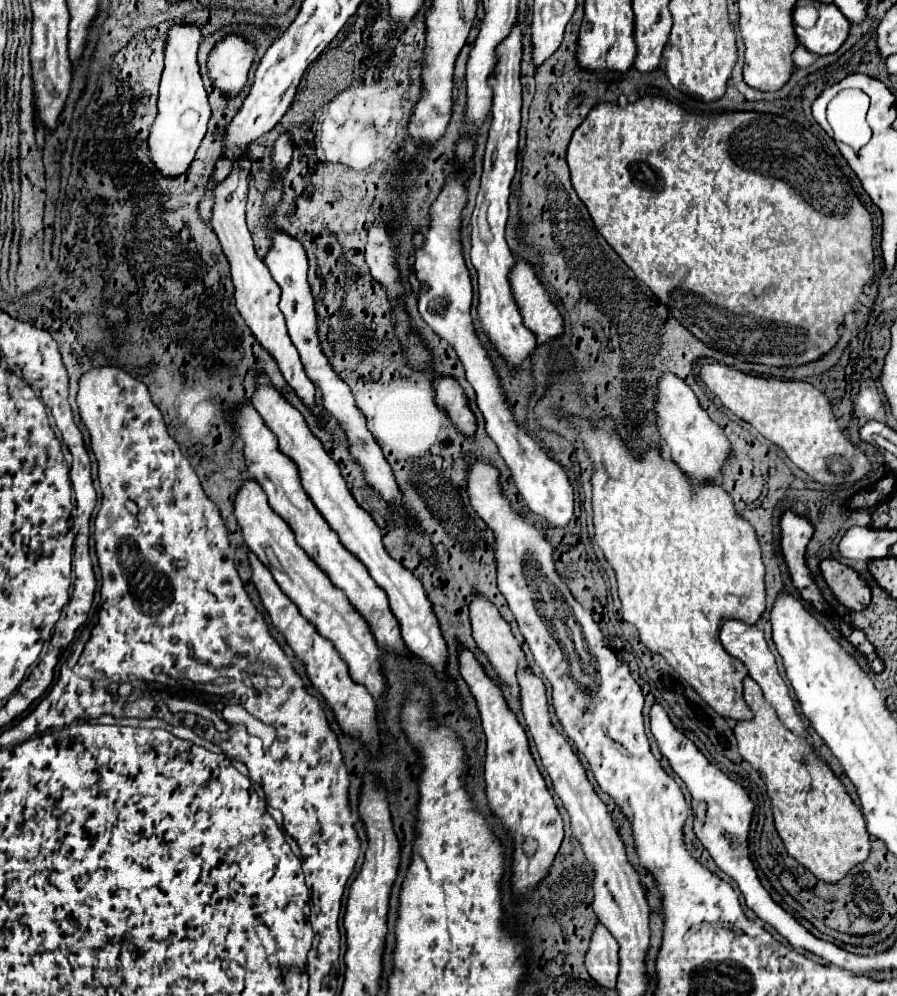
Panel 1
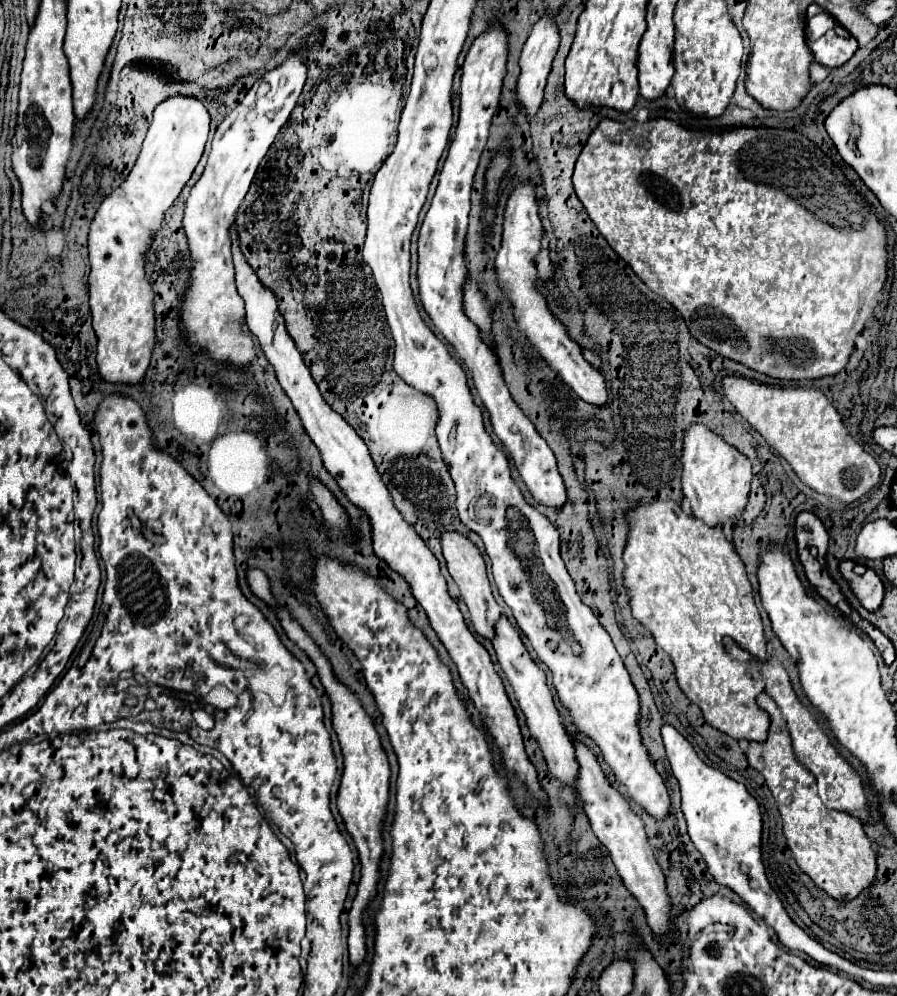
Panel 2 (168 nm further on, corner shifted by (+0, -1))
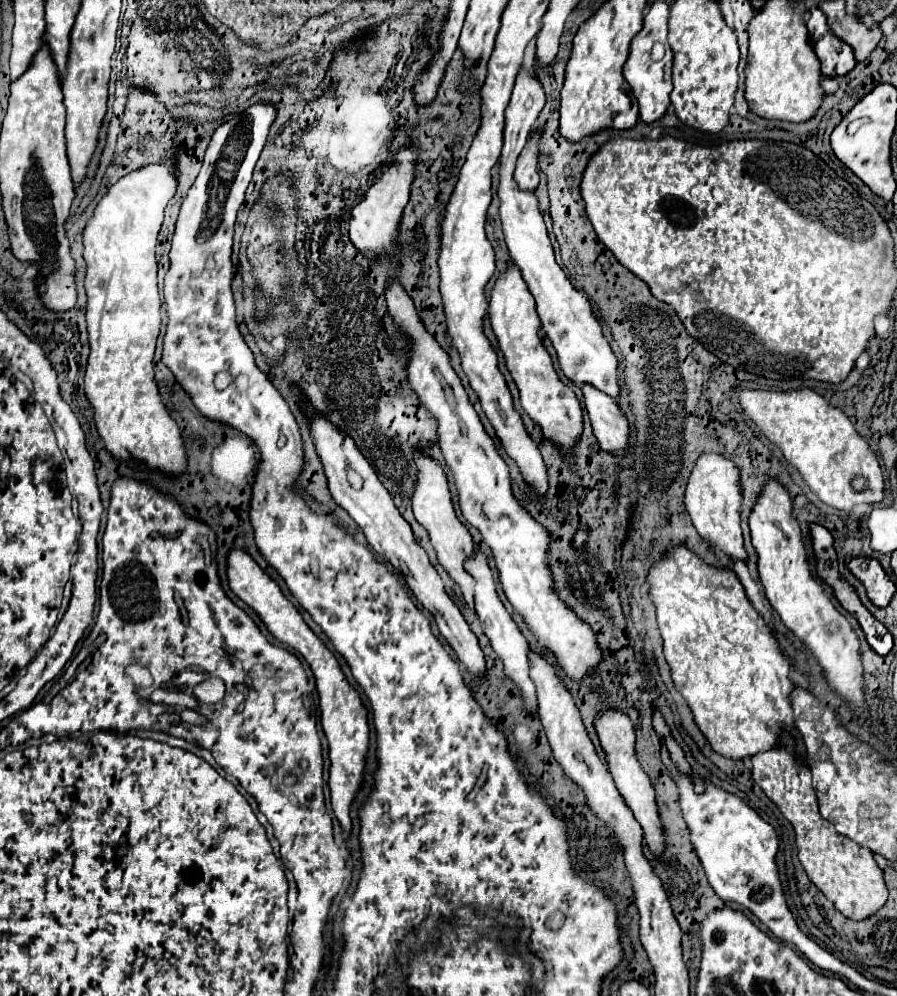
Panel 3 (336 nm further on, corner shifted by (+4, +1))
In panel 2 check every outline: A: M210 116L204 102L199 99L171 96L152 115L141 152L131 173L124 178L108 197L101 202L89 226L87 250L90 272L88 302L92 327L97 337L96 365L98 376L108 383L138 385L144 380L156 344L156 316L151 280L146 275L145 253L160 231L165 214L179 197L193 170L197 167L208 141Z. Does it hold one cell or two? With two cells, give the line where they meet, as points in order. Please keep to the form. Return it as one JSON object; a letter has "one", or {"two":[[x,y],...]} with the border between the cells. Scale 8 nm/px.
{"A":"one"}

